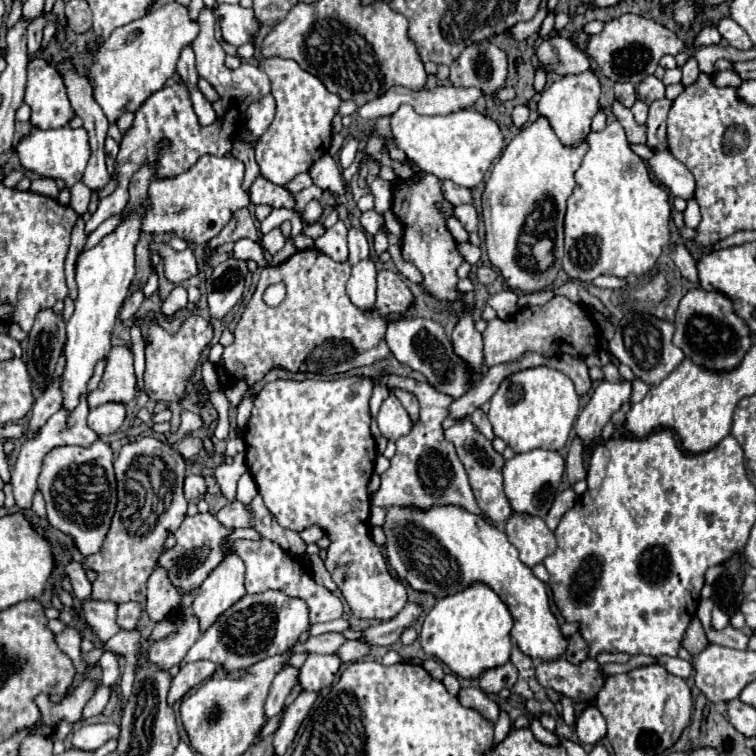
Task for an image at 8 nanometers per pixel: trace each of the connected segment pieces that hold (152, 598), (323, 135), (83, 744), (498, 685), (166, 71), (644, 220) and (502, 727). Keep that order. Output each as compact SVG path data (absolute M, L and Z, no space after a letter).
M156 566L152 576L148 578L148 600L146 612L152 622L166 620L180 606L180 594L168 584L168 574L164 568Z
M268 58L262 70L272 82L272 96L276 98L276 118L256 144L256 162L260 174L274 184L286 186L294 176L308 172L312 164L330 148L332 118L340 108L340 98L324 88L316 76L304 72L294 60Z
M92 724L92 726L82 726L80 730L74 732L72 736L72 746L76 750L98 750L102 744L108 740L118 740L120 736L120 726L118 724Z
M506 662L500 668L492 668L484 672L478 682L486 694L498 694L502 688L512 688L516 680L518 680L518 670L514 668L514 664Z
M176 2L150 10L148 16L116 28L96 52L94 62L88 66L94 100L104 110L110 124L124 112L136 112L148 96L162 90L166 80L176 72L176 62L184 46L192 44L198 36L198 24L188 18L188 8Z
M614 120L602 132L590 132L586 142L588 152L576 172L576 188L568 198L564 218L564 272L570 280L584 284L602 274L642 276L668 246L670 196L652 182L644 160L628 148L620 122Z
M500 712L500 720L498 720L498 724L496 724L494 730L496 730L496 732L494 732L494 742L492 742L492 746L500 744L500 742L506 738L508 730L510 730L510 718L508 718L506 712Z

